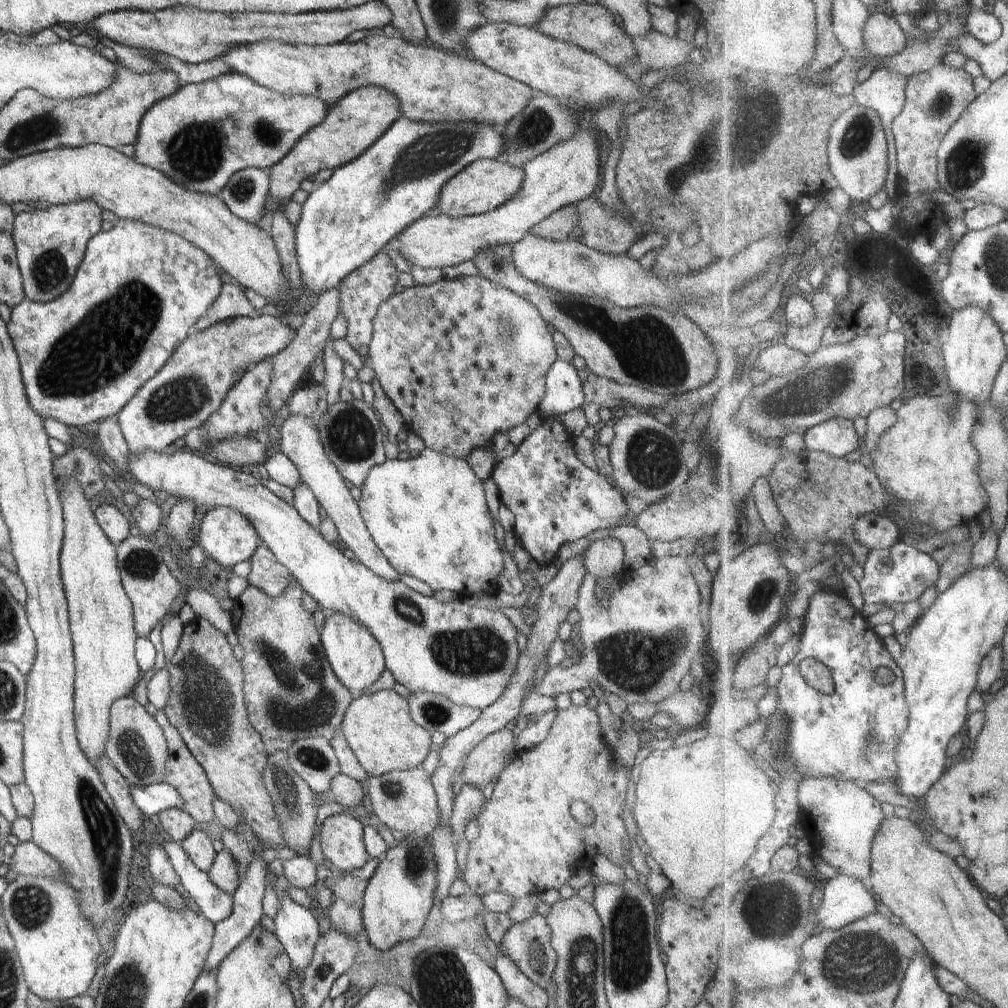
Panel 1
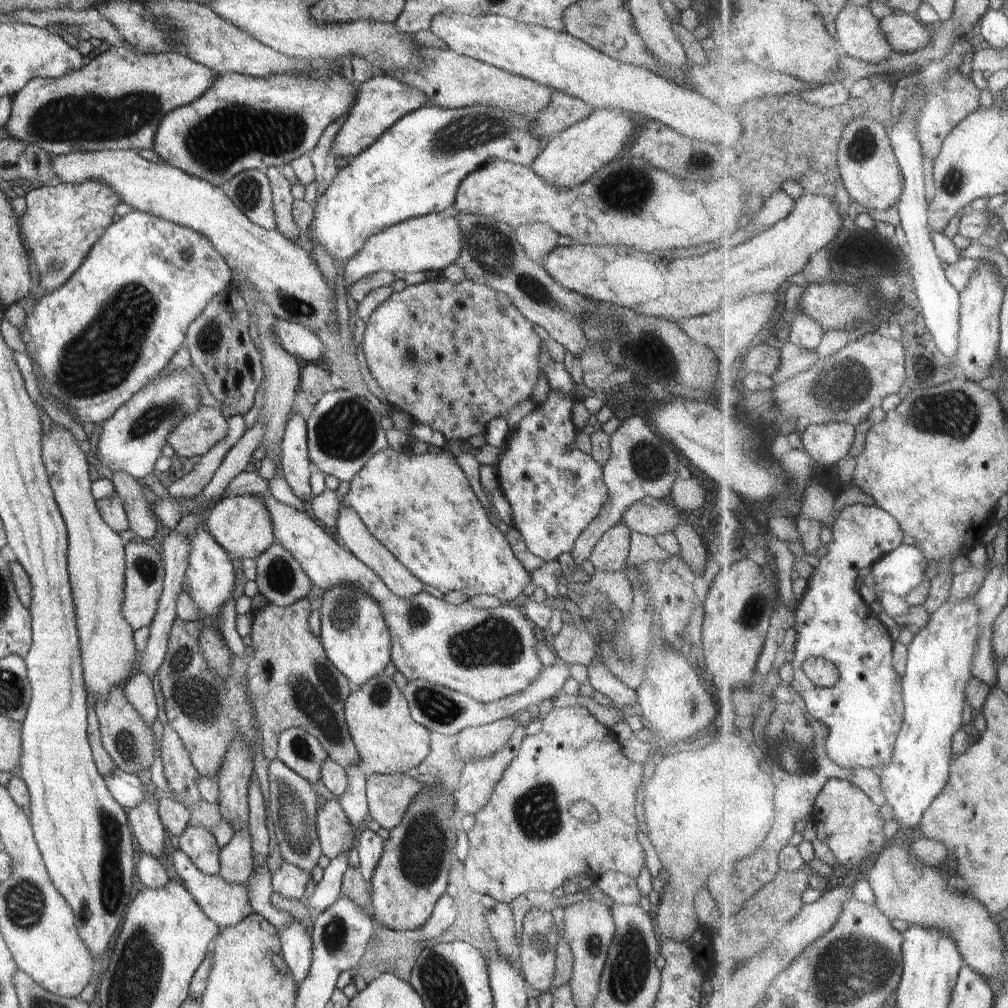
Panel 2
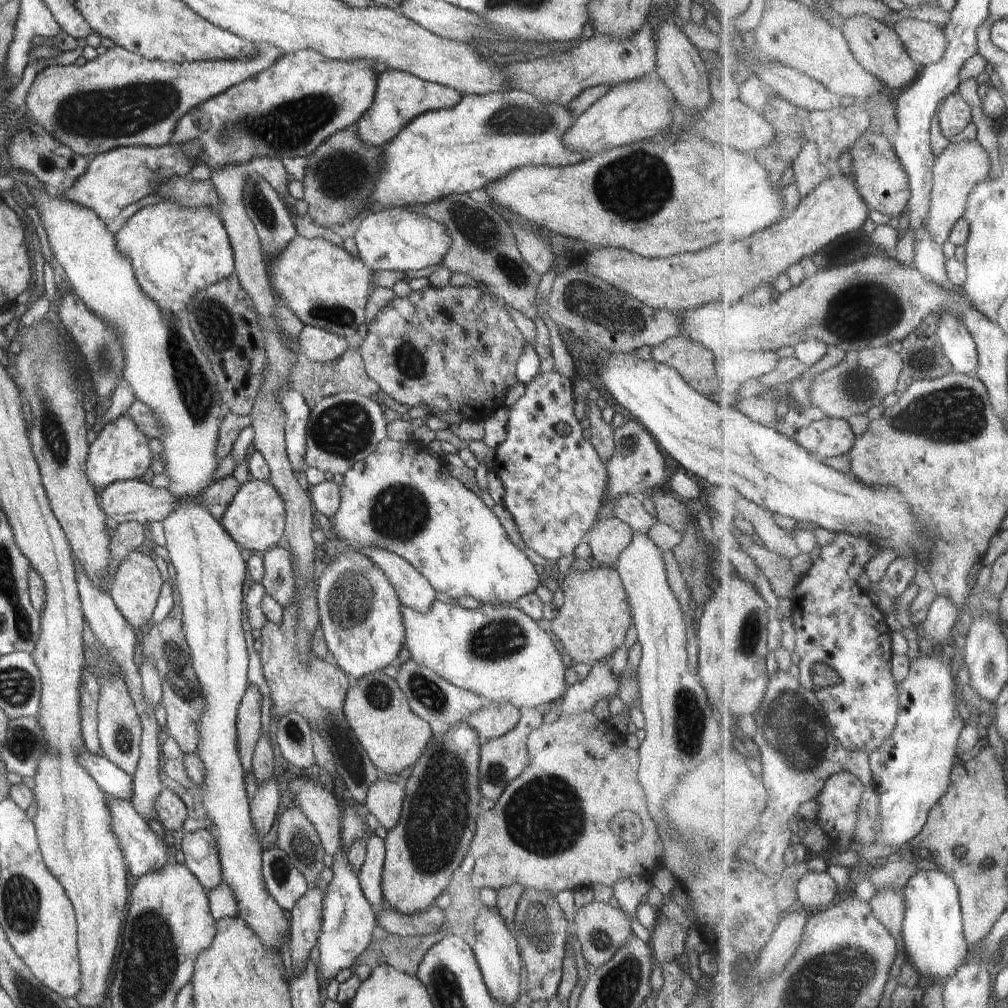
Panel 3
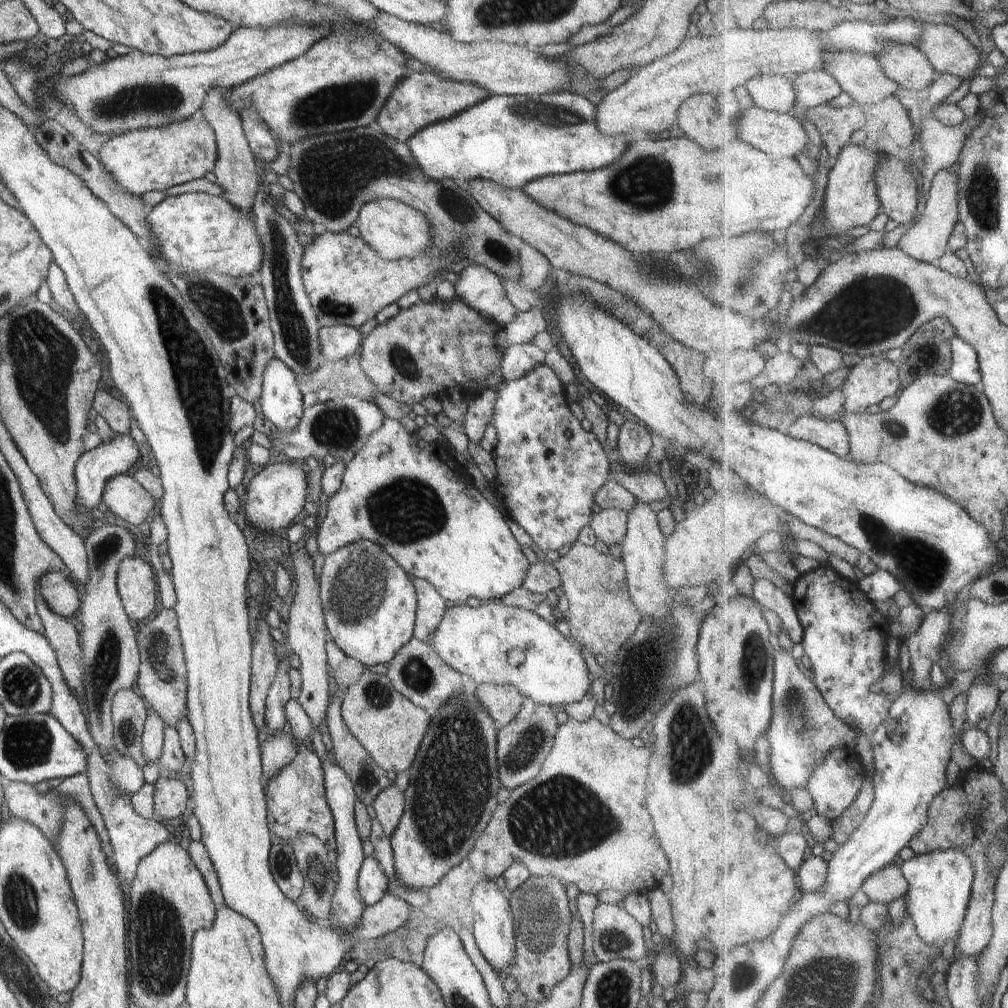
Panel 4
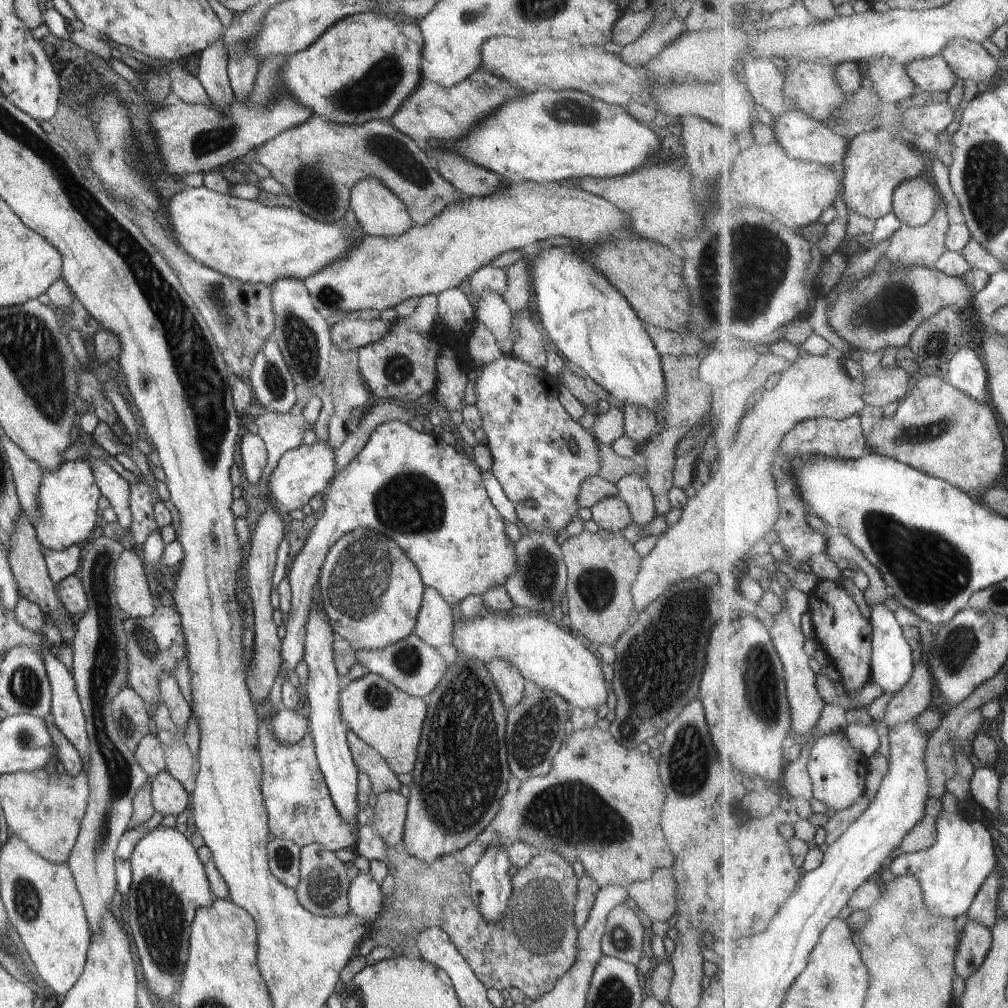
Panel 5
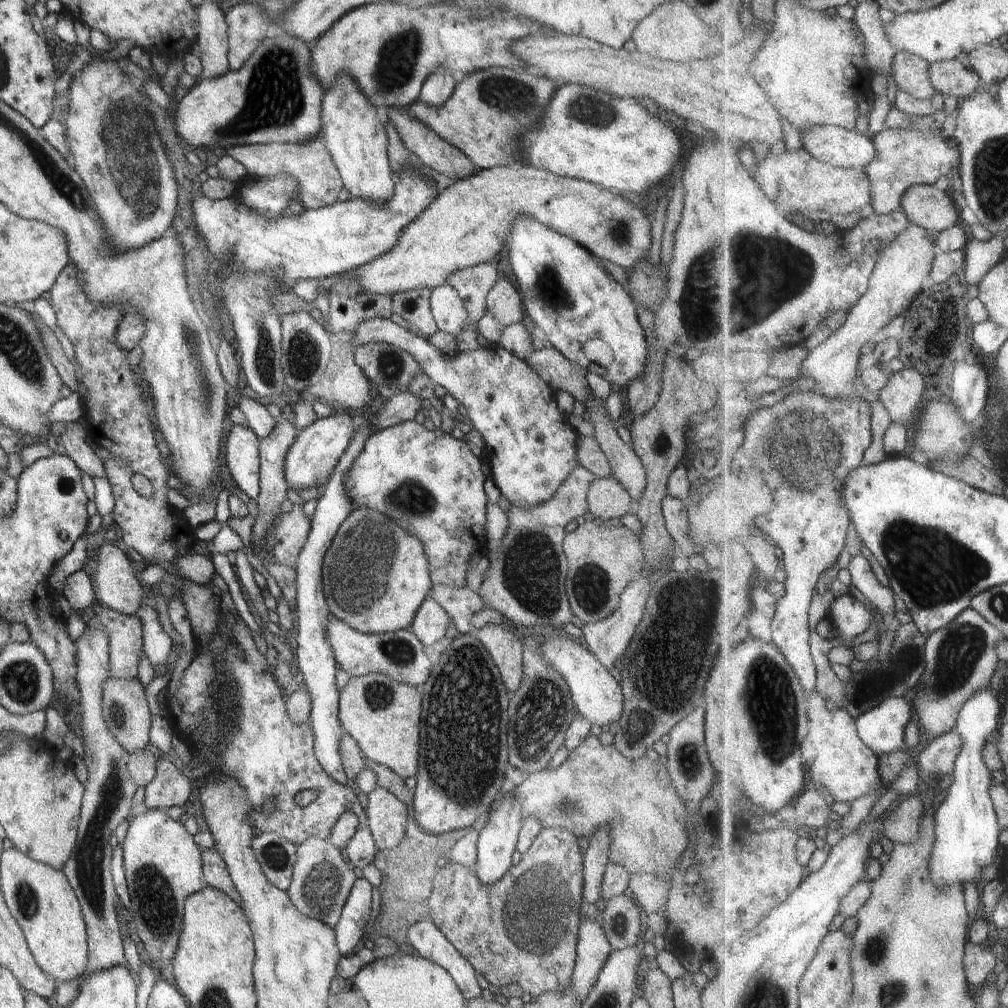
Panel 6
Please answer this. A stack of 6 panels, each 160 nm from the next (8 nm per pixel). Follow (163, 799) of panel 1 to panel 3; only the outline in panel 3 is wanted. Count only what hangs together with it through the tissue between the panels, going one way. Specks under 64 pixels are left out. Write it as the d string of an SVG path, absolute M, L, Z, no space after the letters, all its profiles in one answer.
M83 746L79 763L90 773L98 786L110 797L130 801L133 795L133 778L106 757L92 754Z

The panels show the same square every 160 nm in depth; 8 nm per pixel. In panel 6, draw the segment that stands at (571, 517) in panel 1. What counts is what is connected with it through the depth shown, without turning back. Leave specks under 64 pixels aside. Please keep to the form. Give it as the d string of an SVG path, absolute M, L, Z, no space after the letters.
M378 317L362 321L354 331L353 347L368 343L386 343L409 352L418 361L422 372L436 384L444 386L448 393L466 407L468 420L484 437L490 477L511 505L529 511L532 507L545 503L580 465L577 453L580 436L568 422L568 417L558 408L554 390L526 361L505 348L486 346L472 352L457 352L448 357L441 355L426 339L403 329L389 318Z

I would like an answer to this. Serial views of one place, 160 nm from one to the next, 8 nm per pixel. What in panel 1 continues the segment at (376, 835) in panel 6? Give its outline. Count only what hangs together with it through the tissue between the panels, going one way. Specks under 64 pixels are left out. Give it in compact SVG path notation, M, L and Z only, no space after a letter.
M422 765L409 771L392 771L379 777L370 777L367 798L372 804L372 816L377 826L410 835L429 835L439 823L437 798L431 776Z

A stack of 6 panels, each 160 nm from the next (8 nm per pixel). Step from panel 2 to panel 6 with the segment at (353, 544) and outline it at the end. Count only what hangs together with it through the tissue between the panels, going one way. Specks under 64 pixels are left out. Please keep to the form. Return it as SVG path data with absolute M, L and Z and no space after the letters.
M428 594L417 610L409 631L418 637L423 646L432 646L446 636L449 624L451 618L448 613Z

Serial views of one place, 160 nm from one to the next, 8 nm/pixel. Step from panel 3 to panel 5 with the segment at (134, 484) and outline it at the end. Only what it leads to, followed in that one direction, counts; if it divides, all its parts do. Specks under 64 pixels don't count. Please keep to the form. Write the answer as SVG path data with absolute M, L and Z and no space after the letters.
M88 456L88 460L93 466L93 473L96 484L102 496L105 496L110 502L111 507L117 514L117 522L130 530L131 528L131 510L129 507L129 488L131 484L123 477L120 477L112 467L94 456Z

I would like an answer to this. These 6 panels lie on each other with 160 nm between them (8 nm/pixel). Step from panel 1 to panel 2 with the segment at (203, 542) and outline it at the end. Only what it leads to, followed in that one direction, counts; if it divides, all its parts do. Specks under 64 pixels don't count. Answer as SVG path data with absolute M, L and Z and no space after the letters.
M226 496L214 503L208 510L204 527L232 559L255 559L276 542L269 516L270 510L263 506L259 496Z

